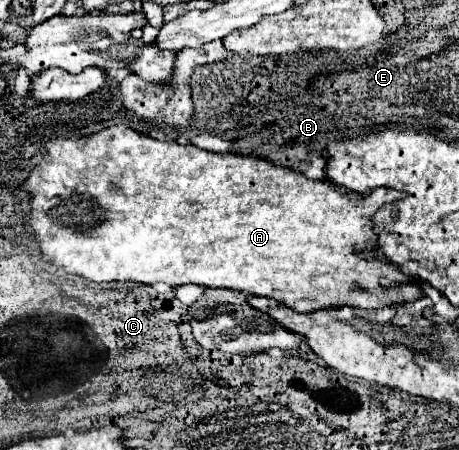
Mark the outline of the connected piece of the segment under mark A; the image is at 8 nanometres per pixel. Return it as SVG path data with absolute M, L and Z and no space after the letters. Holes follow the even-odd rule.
M114 125L108 129L102 129L94 135L88 137L78 137L78 139L50 139L46 141L46 151L48 155L40 165L36 165L30 175L26 177L22 189L30 193L30 215L28 215L28 225L34 231L34 241L40 245L42 259L46 263L52 263L56 267L62 267L64 271L72 275L80 275L88 281L94 283L104 283L104 281L136 281L144 285L154 285L154 283L166 283L170 287L176 285L186 285L194 283L200 287L222 287L222 289L236 289L244 291L248 295L258 295L258 297L270 297L278 301L284 307L294 309L296 313L306 313L306 311L316 311L324 307L362 307L362 309L378 309L384 305L394 305L394 303L406 303L414 301L420 297L420 285L414 283L410 277L402 275L396 267L384 263L374 255L376 245L374 245L374 233L372 233L372 221L370 215L376 213L386 203L396 201L396 191L392 189L376 189L370 197L358 197L354 193L344 193L340 187L330 185L328 181L312 181L306 179L302 173L292 171L288 167L278 167L274 163L254 159L254 157L242 157L236 153L210 153L204 149L198 149L194 145L180 145L176 141L156 141L148 135L136 133L128 125ZM360 253L370 255L370 259L362 259ZM388 277L392 281L398 281L398 287L384 289L380 285L380 279Z

